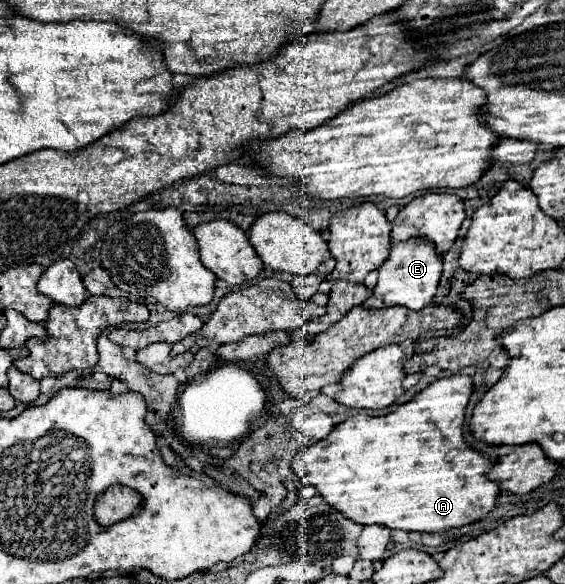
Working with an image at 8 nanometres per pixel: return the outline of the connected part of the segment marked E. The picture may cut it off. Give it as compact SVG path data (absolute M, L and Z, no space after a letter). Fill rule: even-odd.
M404 240L392 244L388 258L378 268L378 284L372 290L372 296L366 300L366 308L384 308L384 306L406 306L410 310L420 310L428 306L436 294L440 274L442 274L442 256L430 244L430 240Z

